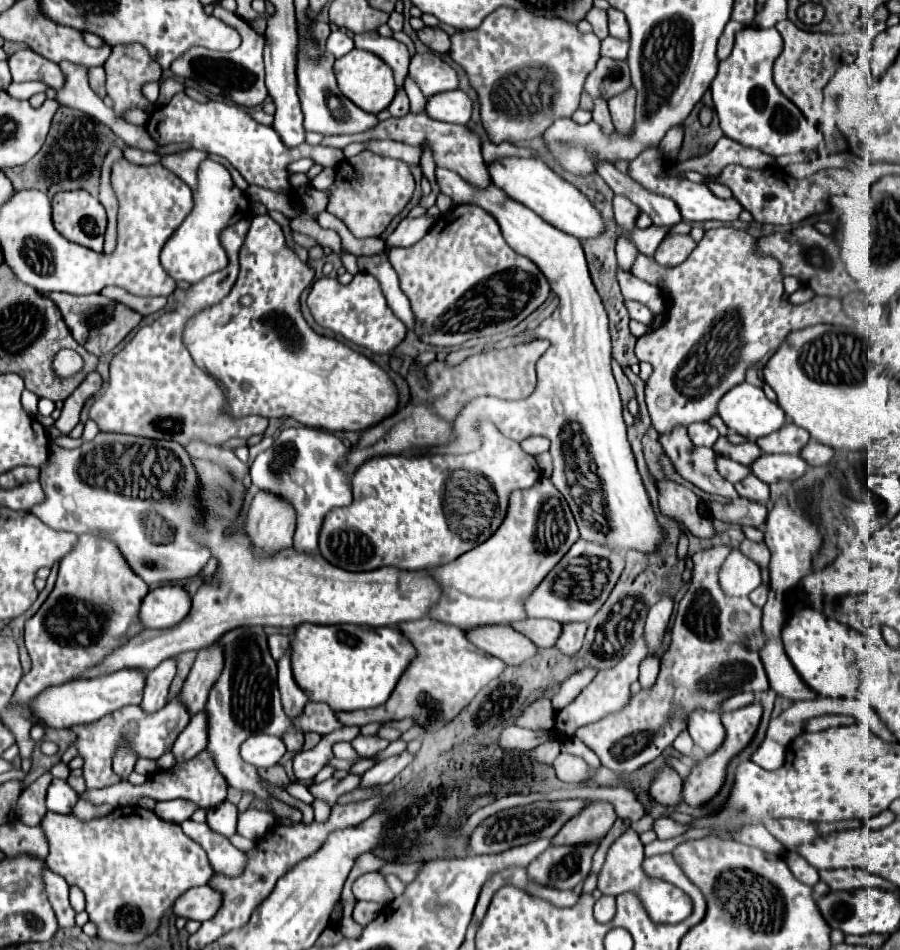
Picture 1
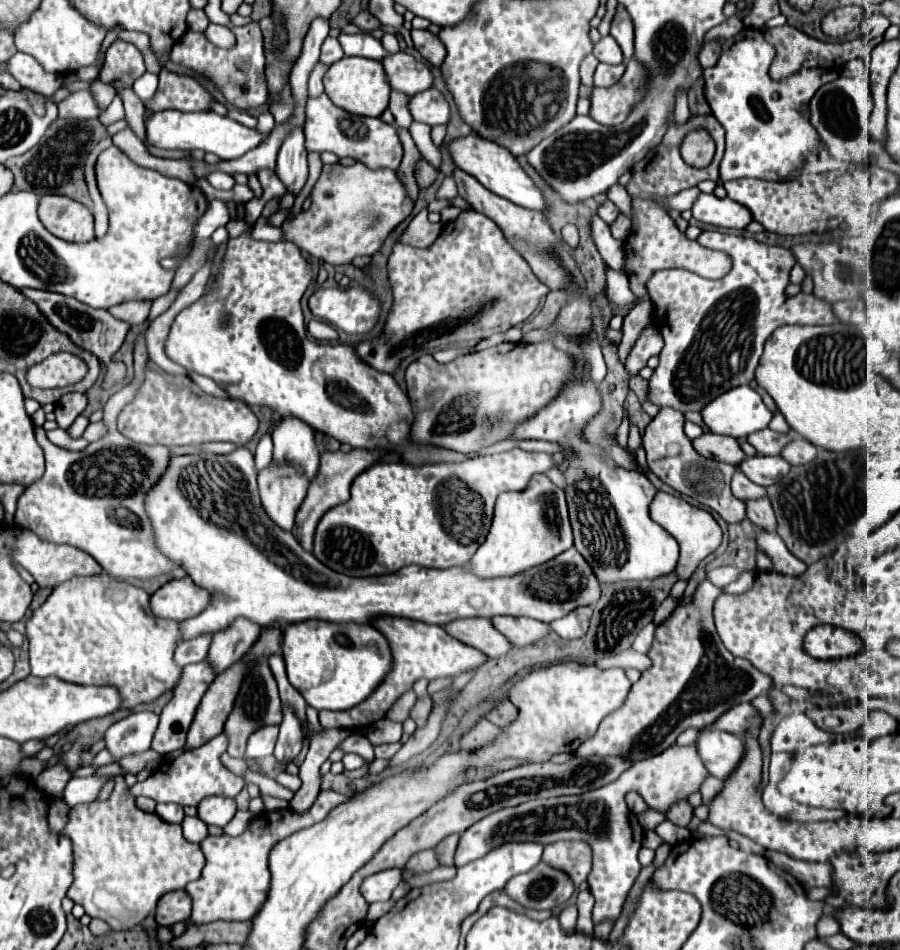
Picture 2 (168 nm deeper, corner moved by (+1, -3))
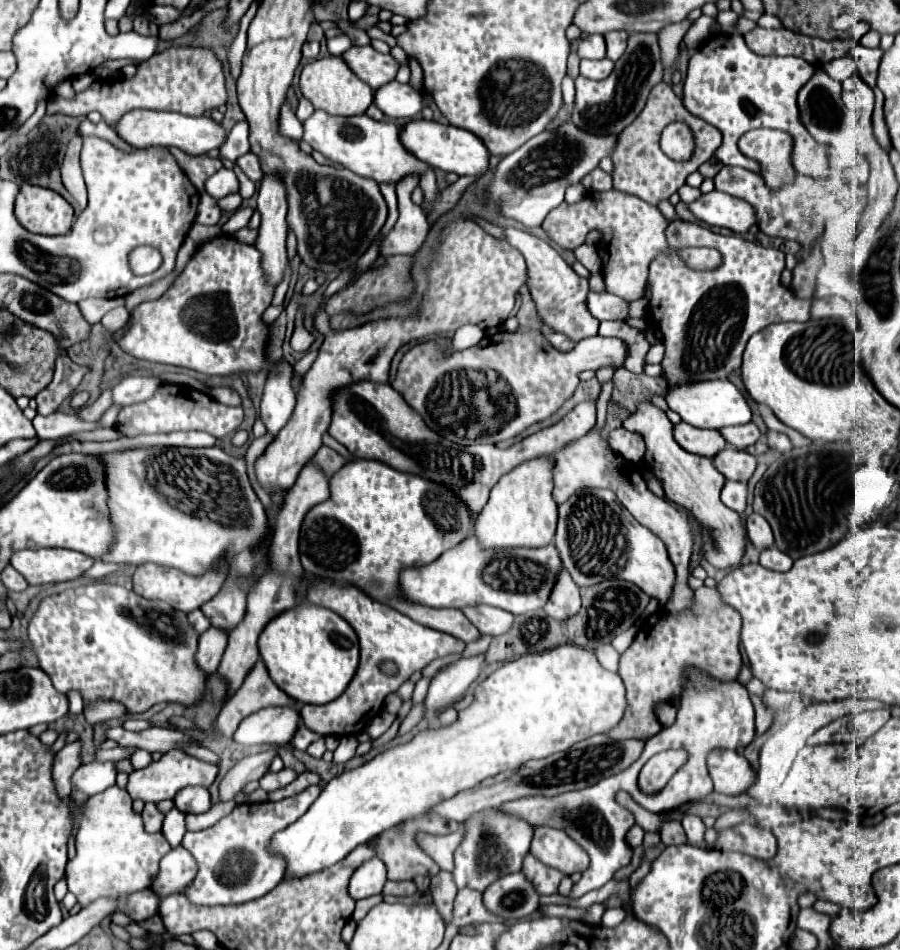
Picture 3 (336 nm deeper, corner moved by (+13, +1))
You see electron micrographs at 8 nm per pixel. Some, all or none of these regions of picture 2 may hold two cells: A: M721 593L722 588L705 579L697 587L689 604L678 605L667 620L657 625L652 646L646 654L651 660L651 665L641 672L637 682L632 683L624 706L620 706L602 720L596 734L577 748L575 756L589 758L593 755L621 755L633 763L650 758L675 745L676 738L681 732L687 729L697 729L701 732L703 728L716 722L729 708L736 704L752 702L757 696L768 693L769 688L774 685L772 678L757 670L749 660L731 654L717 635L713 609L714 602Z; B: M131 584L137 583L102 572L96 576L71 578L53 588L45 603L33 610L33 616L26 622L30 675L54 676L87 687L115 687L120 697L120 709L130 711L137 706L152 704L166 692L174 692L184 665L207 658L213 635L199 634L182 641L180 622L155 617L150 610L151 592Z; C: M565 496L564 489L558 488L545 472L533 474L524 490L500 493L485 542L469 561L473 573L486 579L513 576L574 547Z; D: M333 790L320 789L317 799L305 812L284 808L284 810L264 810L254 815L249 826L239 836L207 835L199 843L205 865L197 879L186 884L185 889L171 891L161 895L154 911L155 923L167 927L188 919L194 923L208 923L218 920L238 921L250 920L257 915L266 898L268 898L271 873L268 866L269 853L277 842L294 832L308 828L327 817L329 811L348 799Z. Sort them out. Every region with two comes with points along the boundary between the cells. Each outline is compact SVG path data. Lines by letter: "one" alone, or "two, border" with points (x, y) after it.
A: one
B: two, border (182, 641), (176, 646), (173, 653), (174, 660), (182, 667)
C: one
D: two, border (184, 889), (190, 897), (190, 918)

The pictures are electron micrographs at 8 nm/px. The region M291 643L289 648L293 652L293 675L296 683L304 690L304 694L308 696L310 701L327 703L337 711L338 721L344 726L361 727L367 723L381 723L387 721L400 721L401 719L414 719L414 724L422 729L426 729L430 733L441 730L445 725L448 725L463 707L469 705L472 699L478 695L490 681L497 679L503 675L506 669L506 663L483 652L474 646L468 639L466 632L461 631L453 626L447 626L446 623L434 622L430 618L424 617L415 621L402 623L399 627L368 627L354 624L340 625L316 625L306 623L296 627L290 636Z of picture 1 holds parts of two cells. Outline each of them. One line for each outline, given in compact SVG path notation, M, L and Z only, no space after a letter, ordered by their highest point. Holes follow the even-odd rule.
M424 617L402 623L400 631L409 636L417 648L417 658L410 663L409 670L398 681L388 701L374 710L337 712L338 721L344 726L361 727L367 723L381 723L414 719L414 724L430 733L448 725L463 707L469 705L490 681L503 675L506 663L483 652L468 639L466 632L446 623L434 622Z
M306 623L296 627L290 638L296 683L310 701L327 703L337 712L374 710L384 705L418 655L399 627Z

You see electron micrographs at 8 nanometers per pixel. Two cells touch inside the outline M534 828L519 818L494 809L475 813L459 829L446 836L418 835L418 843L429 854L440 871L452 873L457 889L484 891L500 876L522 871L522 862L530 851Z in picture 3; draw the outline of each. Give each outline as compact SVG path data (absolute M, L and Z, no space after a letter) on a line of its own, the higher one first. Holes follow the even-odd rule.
M494 809L475 813L465 823L466 833L454 854L452 877L457 889L484 891L500 876L522 871L522 862L530 851L534 828L519 818Z
M460 823L456 832L446 836L420 834L418 835L418 843L425 849L425 853L435 860L440 871L452 873L455 868L454 854L457 847L461 845L465 833L466 825Z

